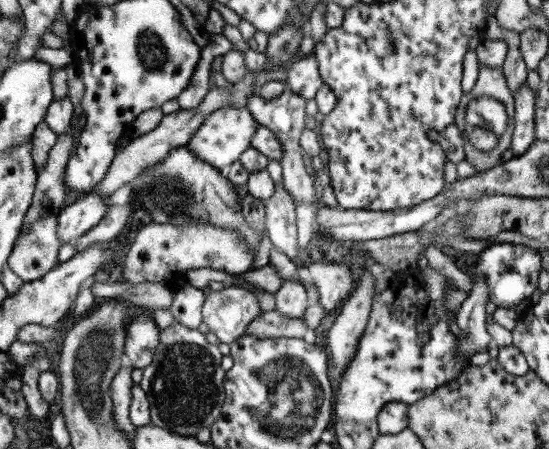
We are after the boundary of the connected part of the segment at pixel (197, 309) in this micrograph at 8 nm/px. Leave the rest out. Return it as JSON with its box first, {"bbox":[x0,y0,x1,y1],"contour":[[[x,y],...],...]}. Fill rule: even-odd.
{"bbox":[169,286,205,329],"contour":[[[186,286],[180,289],[169,308],[174,322],[178,322],[188,328],[198,329],[203,323],[203,312],[205,308],[205,297],[202,289],[194,286]]]}

